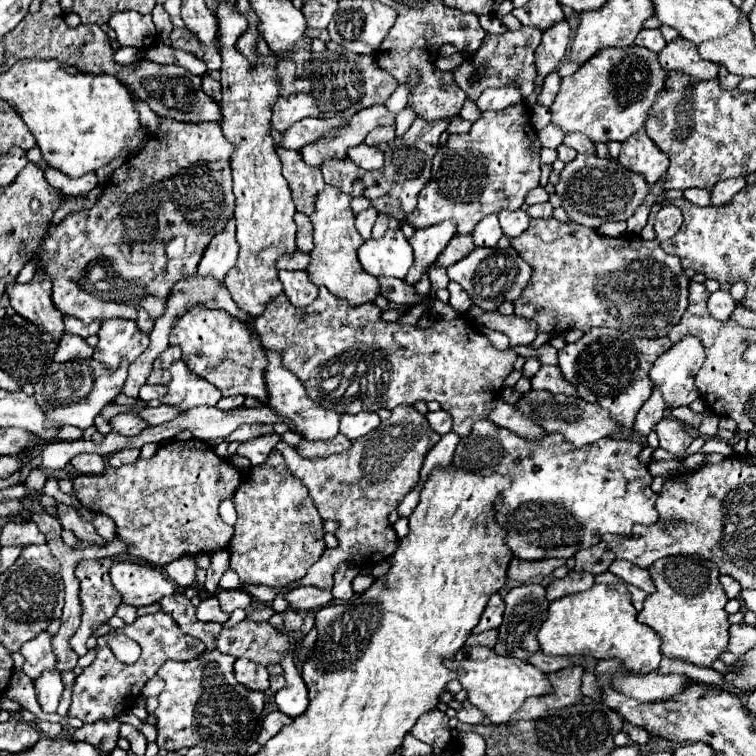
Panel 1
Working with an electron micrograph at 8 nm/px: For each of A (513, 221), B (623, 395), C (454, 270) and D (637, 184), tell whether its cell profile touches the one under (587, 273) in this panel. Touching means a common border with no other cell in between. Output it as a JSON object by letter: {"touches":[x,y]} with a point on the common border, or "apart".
{"A":{"touches":[524,230]},"B":{"touches":[625,331]},"C":{"touches":[529,266]},"D":{"touches":[584,225]}}

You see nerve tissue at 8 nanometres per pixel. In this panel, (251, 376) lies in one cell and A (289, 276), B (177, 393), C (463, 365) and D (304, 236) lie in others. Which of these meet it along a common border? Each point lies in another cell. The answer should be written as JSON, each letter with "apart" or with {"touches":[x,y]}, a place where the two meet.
{"A":"apart","B":{"touches":[201,377]},"C":{"touches":[260,341]},"D":"apart"}

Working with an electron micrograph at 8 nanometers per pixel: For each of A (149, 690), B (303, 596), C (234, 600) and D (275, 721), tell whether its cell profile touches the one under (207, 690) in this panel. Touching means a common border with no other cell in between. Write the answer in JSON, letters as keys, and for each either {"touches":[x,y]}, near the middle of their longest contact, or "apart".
{"A":{"touches":[164,684]},"B":"apart","C":"apart","D":{"touches":[259,725]}}

